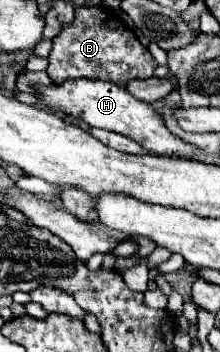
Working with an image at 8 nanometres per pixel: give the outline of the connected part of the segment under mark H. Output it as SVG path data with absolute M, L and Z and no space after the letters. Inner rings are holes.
M79 79L79 81L67 81L61 85L51 85L51 87L37 87L43 93L43 103L49 105L55 111L63 111L67 115L73 115L77 119L87 121L91 127L101 127L107 131L121 133L133 141L137 141L141 147L155 155L163 157L193 157L195 155L195 145L183 141L181 137L173 135L161 113L153 109L149 103L139 101L127 93L125 87L111 85L109 81L91 81L91 79Z

